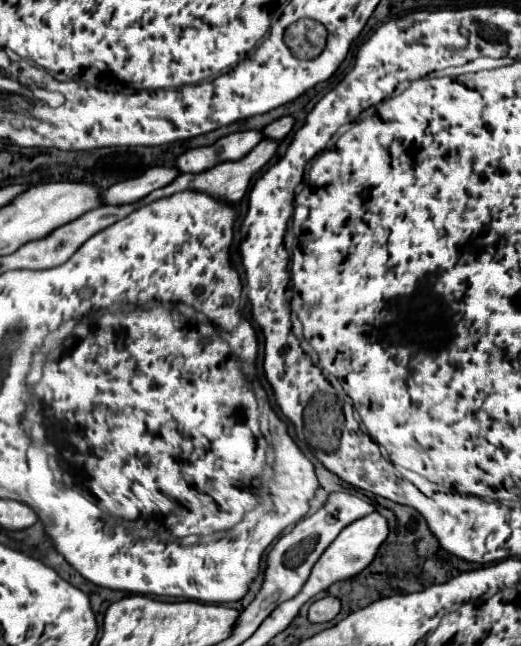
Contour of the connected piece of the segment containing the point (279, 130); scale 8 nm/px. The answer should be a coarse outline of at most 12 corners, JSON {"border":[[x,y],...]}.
{"border":[[293,116],[271,122],[263,130],[267,138],[283,140],[295,126]]}

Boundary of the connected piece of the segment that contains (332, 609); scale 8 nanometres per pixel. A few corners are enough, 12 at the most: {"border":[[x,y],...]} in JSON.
{"border":[[335,596],[315,600],[309,608],[311,622],[329,622],[341,610]]}

